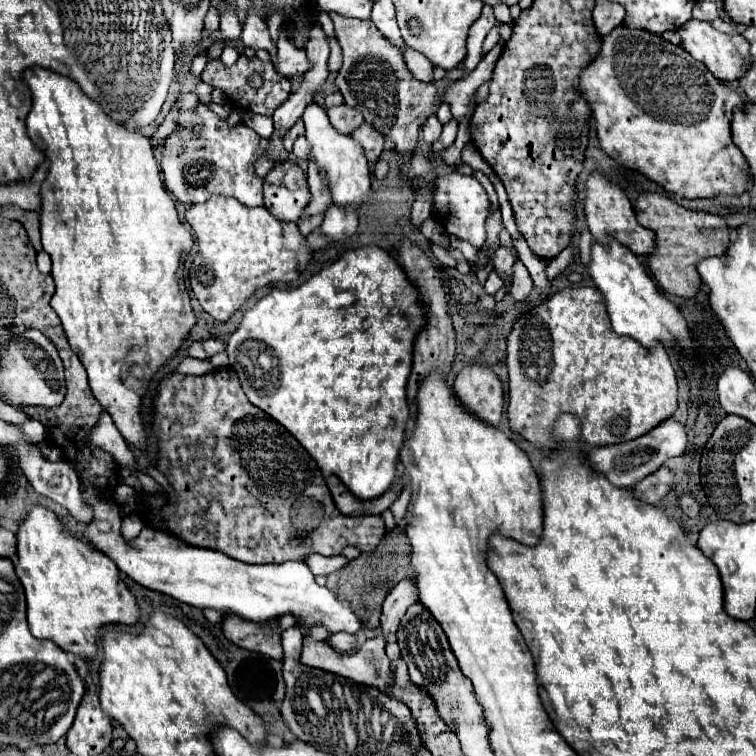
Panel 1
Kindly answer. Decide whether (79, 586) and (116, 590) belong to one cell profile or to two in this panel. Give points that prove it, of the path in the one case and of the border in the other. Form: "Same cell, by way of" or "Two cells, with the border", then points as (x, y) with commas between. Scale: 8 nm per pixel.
Same cell, by way of (110, 584)

